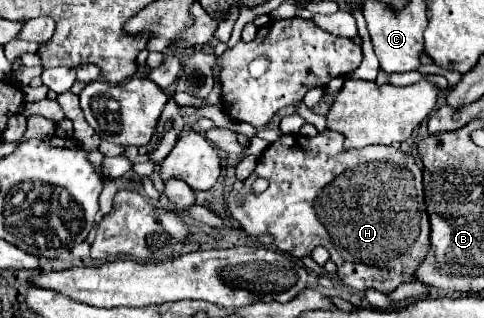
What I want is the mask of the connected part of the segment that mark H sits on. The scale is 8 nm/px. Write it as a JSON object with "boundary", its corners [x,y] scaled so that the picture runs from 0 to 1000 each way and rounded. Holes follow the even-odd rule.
{"boundary":[[[684,409],[659,415],[651,434],[622,421],[581,428],[535,491],[531,528],[502,579],[494,610],[473,610],[469,660],[514,742],[556,736],[576,792],[597,792],[610,811],[638,805],[659,767],[671,774],[696,830],[700,874],[733,912],[754,918],[775,906],[783,918],[808,918],[824,893],[849,887],[853,855],[886,786],[886,679],[878,667],[870,528],[853,491],[833,484],[824,465],[754,459],[746,472],[713,472],[709,428]],[[527,560],[556,572],[543,610],[519,610]],[[486,629],[502,629],[502,648],[490,648]]]}

